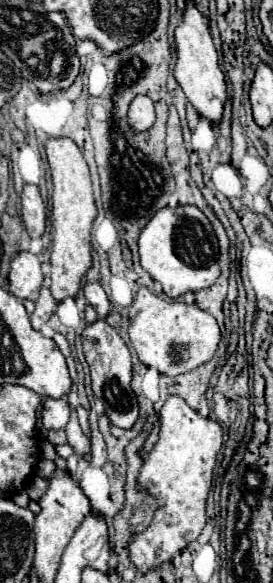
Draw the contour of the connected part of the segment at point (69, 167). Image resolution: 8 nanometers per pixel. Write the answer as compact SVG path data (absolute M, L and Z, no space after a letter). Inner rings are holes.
M54 138L46 144L46 154L52 170L52 296L60 304L66 296L76 296L80 282L88 268L92 266L92 248L90 248L90 230L96 218L96 204L92 196L92 182L88 164L84 162L78 146L70 138Z

